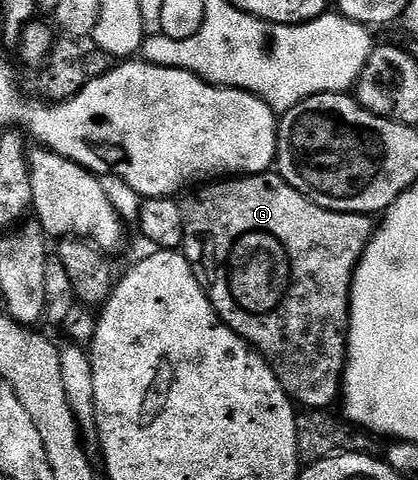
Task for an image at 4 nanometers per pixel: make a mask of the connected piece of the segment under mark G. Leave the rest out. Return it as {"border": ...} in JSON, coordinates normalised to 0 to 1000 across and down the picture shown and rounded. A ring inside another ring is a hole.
{"border":[[[660,356],[567,365],[555,373],[519,373],[507,381],[483,383],[474,394],[481,394],[474,402],[455,400],[450,404],[455,410],[431,421],[443,500],[438,525],[457,548],[457,565],[467,581],[476,581],[476,598],[486,598],[495,623],[529,663],[529,675],[562,690],[624,738],[624,746],[648,765],[658,790],[667,790],[687,825],[713,846],[732,854],[785,854],[792,848],[787,844],[801,842],[804,835],[809,842],[821,819],[825,756],[835,740],[835,617],[844,604],[844,567],[854,563],[873,517],[883,513],[883,502],[892,494],[895,454],[871,444],[804,444],[763,431],[744,423],[744,415],[715,406],[715,398],[689,385]]]}

